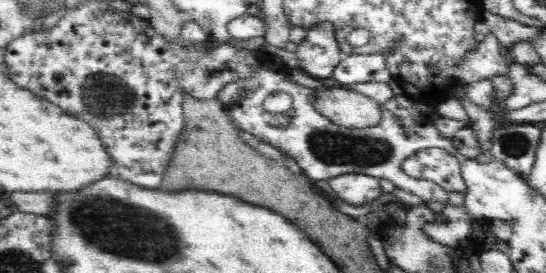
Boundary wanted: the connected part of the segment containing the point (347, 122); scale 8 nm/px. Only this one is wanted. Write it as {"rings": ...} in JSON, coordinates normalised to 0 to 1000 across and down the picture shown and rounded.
{"rings":[[[637,326],[584,330],[575,388],[610,451],[641,473],[683,469],[701,436],[698,385]]]}

